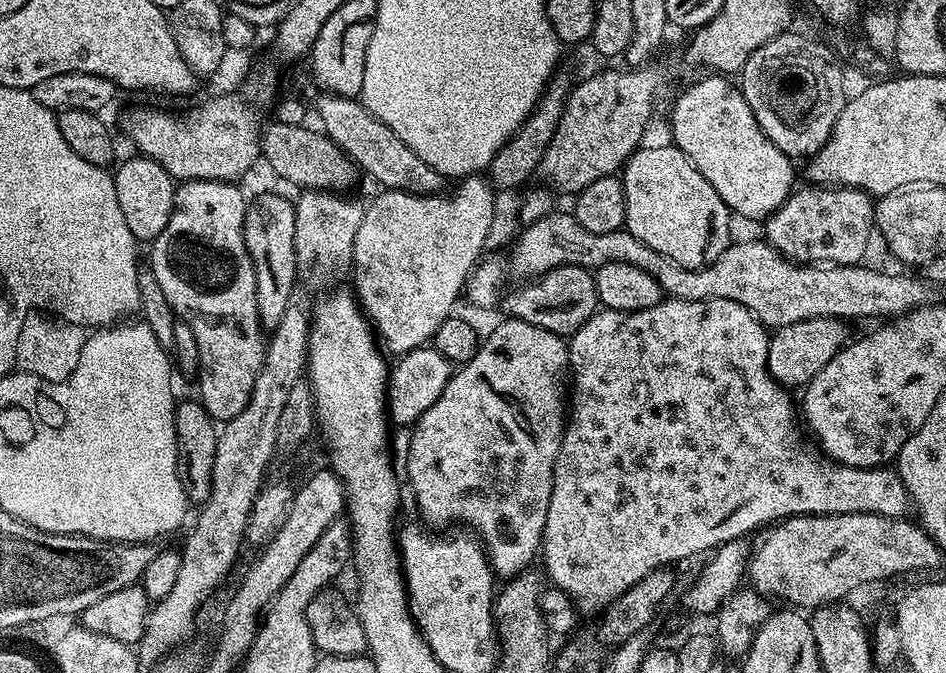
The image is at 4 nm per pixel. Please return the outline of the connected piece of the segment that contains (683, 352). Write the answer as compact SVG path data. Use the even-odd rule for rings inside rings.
M665 298L661 300L658 306L650 306L646 310L638 310L637 312L598 310L579 330L572 333L570 339L567 341L568 366L570 369L570 411L566 416L564 436L560 440L558 458L554 462L552 493L550 494L550 506L546 510L546 526L544 527L544 539L542 541L542 560L544 556L544 565L542 565L542 568L546 573L547 579L555 587L562 589L567 596L572 597L577 609L597 608L597 610L603 610L609 604L613 604L619 596L626 594L626 590L630 590L630 586L634 586L634 582L638 582L643 576L650 574L650 570L671 565L673 563L671 560L688 560L691 556L700 555L700 557L703 557L705 554L719 548L721 544L747 537L749 535L747 532L754 531L753 533L755 533L757 530L763 529L765 526L771 526L789 516L837 516L838 514L865 512L866 514L878 514L879 516L903 517L907 513L904 511L909 511L910 501L908 491L902 482L900 473L896 471L895 467L881 466L875 470L851 468L845 464L838 464L835 460L829 460L827 456L821 454L815 447L812 449L810 445L804 444L799 430L796 429L796 420L798 424L798 408L797 405L796 408L792 405L792 396L788 393L791 391L787 387L781 386L768 369L769 339L769 329L761 324L760 319L750 310L746 310L746 306L742 306L738 302L730 302L730 298L710 298L709 300L674 300Z

